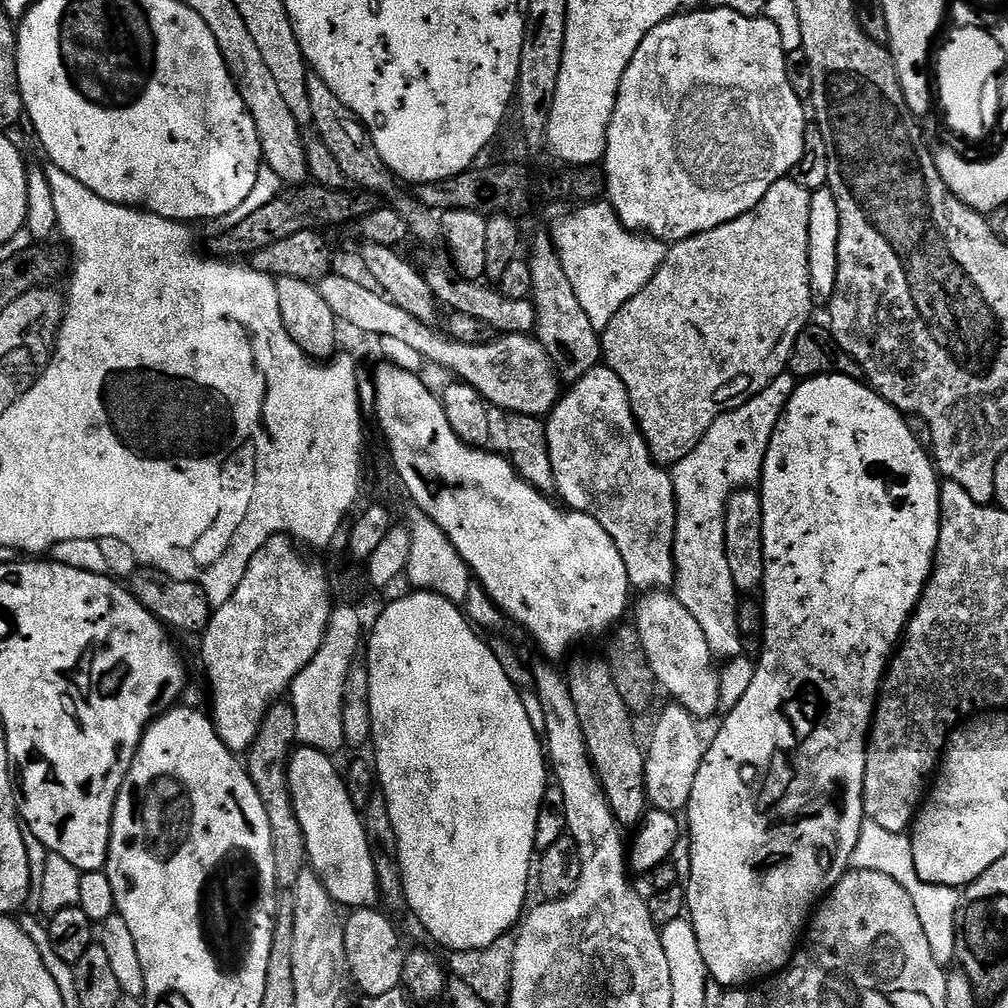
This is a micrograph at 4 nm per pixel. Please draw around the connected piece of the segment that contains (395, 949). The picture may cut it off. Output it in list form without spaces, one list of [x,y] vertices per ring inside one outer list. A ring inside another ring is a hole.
[[[358,908],[343,923],[345,952],[350,978],[365,997],[376,997],[397,989],[402,982],[405,951],[400,950],[398,936],[391,922],[374,908]]]

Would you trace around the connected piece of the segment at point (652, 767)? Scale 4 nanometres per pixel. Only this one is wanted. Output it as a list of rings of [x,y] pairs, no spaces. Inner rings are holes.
[[[667,701],[658,712],[654,722],[654,728],[650,736],[650,742],[646,744],[644,759],[644,791],[649,803],[669,812],[680,811],[687,805],[688,792],[686,787],[696,774],[697,766],[702,755],[701,749],[687,742],[690,729],[696,724],[692,717],[676,701]]]

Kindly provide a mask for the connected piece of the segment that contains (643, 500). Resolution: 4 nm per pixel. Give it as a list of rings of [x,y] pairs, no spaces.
[[[597,366],[585,373],[556,401],[556,407],[552,409],[546,420],[544,439],[546,441],[550,477],[552,476],[553,482],[556,483],[557,494],[565,500],[563,503],[573,512],[581,512],[590,518],[594,518],[598,522],[598,526],[602,526],[602,530],[606,530],[606,534],[616,543],[616,550],[620,553],[620,563],[626,576],[628,572],[629,578],[640,587],[640,590],[651,589],[655,585],[652,583],[656,580],[656,560],[652,557],[652,535],[655,534],[656,527],[660,524],[660,496],[671,497],[673,495],[672,486],[669,481],[669,473],[648,455],[648,447],[635,426],[635,421],[632,418],[632,407],[628,404],[628,395],[618,376],[611,372],[607,366]]]

